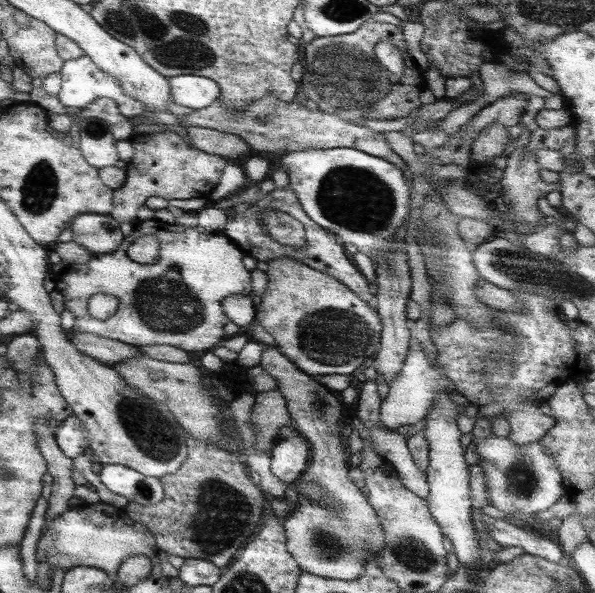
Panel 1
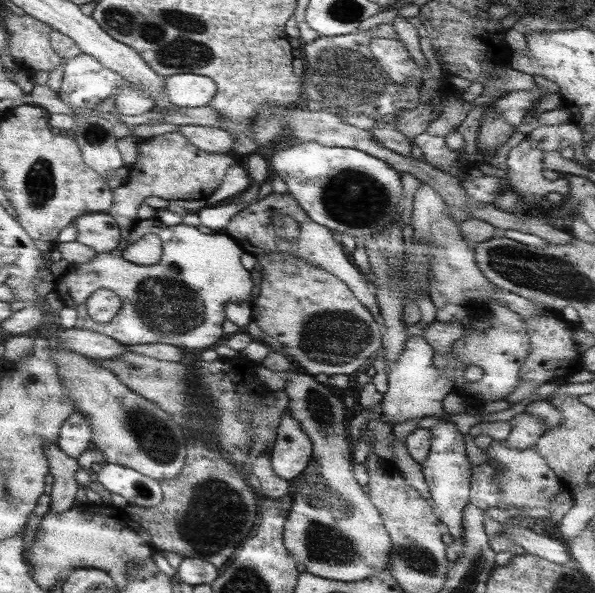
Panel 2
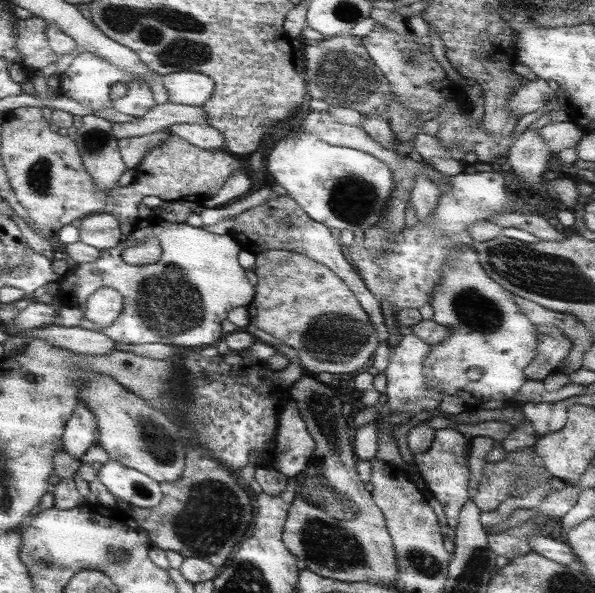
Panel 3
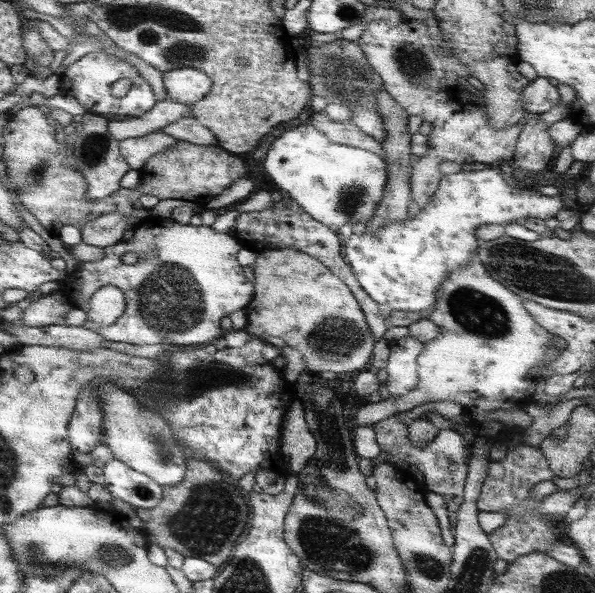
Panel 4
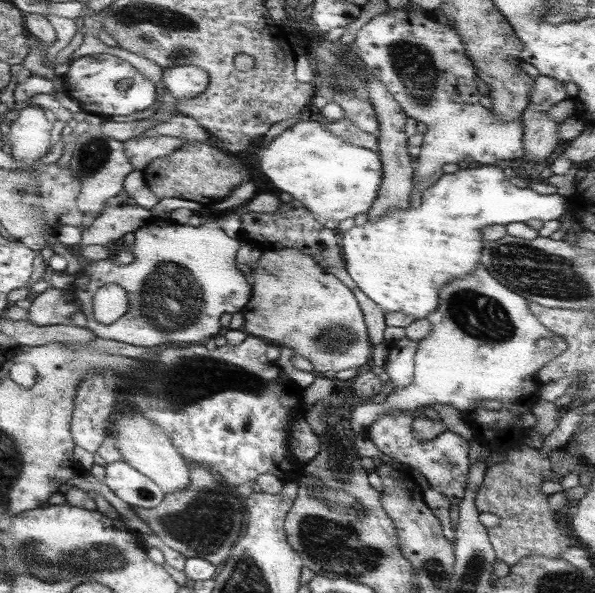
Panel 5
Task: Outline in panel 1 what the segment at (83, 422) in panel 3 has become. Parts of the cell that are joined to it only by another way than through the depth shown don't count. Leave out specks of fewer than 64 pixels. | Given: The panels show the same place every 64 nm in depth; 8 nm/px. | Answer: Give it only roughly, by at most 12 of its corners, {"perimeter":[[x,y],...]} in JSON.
{"perimeter":[[73,415],[54,430],[67,458],[87,451],[82,424]]}

